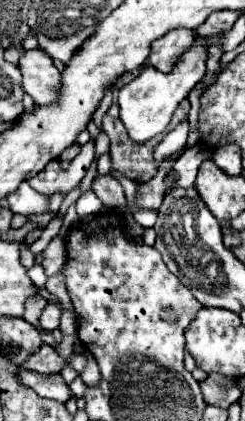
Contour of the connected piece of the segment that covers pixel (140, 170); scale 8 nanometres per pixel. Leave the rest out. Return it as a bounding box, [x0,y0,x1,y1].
[102,115,160,183]

